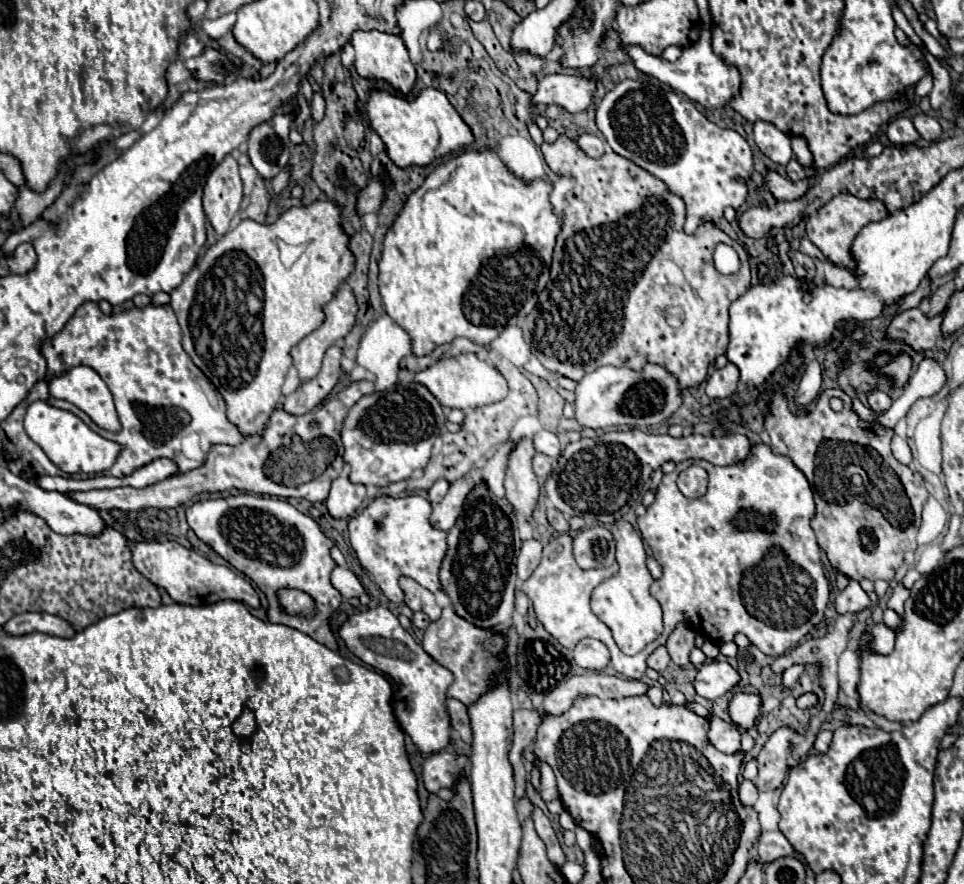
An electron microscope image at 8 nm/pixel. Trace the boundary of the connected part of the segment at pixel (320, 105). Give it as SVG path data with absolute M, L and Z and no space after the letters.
M314 94L312 98L312 120L314 122L320 122L324 118L324 108L326 108L324 98L320 94Z

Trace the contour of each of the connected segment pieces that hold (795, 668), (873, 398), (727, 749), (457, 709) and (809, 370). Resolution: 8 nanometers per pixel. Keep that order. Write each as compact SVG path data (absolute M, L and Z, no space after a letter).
M795 664L792 667L786 669L782 674L782 687L791 688L795 684L795 682L797 682L804 670L805 666L800 664Z
M874 390L870 396L868 396L868 406L874 410L874 412L884 412L888 410L892 404L890 396L886 392L880 392L880 390Z
M710 718L710 730L708 730L708 742L724 752L724 754L736 754L742 752L740 746L740 732L734 728L732 722L720 720L720 718Z
M450 698L448 700L448 714L450 714L450 720L452 720L452 728L460 734L460 738L464 742L470 744L470 740L472 740L472 728L470 728L470 718L468 718L466 704L462 704L460 700Z
M810 362L806 366L806 372L800 380L800 386L796 390L796 402L798 404L810 404L818 392L820 392L820 384L822 384L822 372L820 372L820 364L818 362Z

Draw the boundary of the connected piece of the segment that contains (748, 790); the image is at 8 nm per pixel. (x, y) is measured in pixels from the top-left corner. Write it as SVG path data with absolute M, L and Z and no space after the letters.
M744 780L740 784L740 800L744 806L754 806L754 802L758 800L758 788L754 786L754 782Z

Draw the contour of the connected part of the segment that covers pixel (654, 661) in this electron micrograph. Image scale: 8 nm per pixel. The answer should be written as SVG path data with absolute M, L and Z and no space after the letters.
M658 646L658 648L648 656L648 666L654 668L654 670L658 670L658 672L662 672L662 670L668 666L668 662L670 662L670 656L668 656L666 646Z

